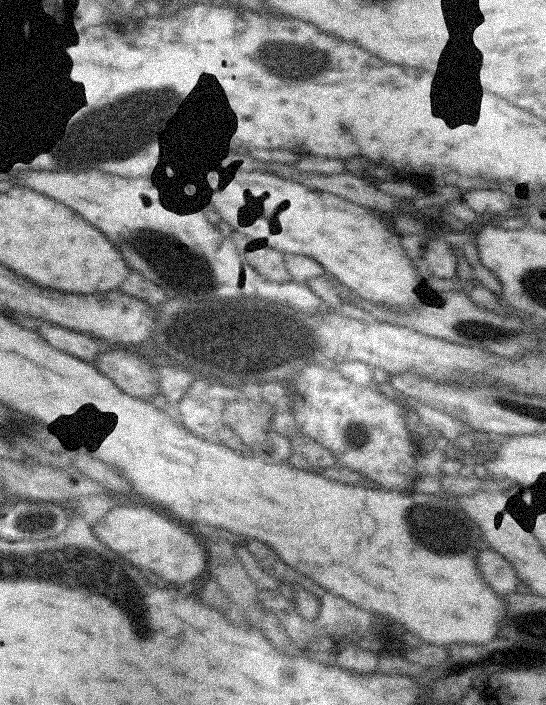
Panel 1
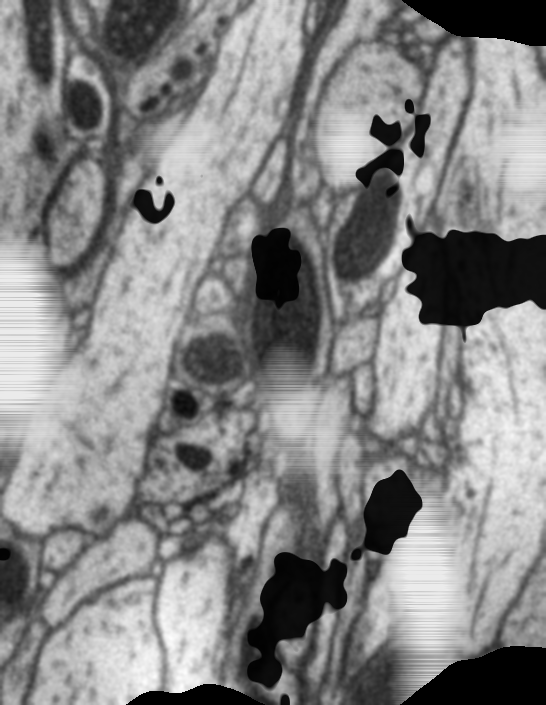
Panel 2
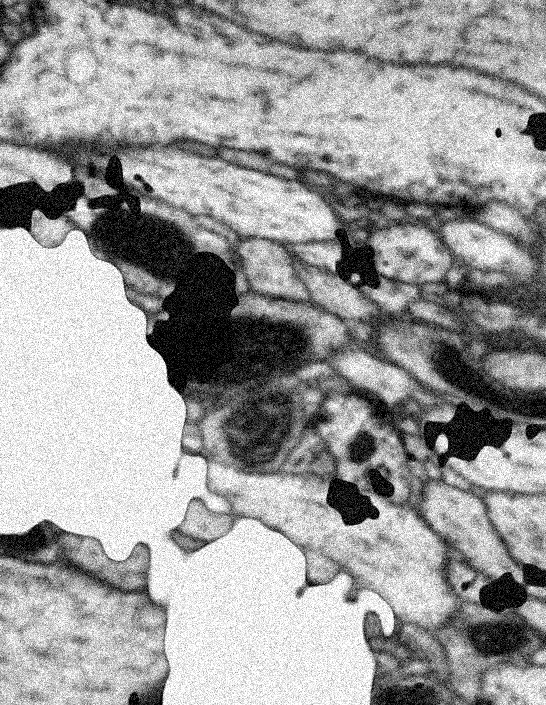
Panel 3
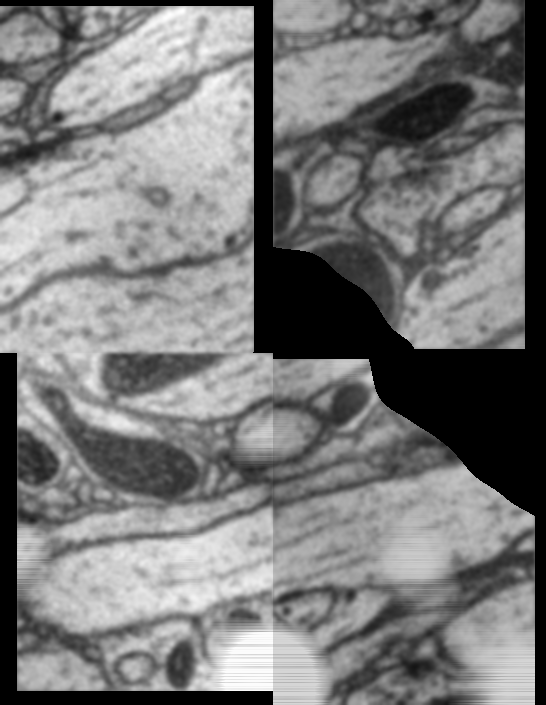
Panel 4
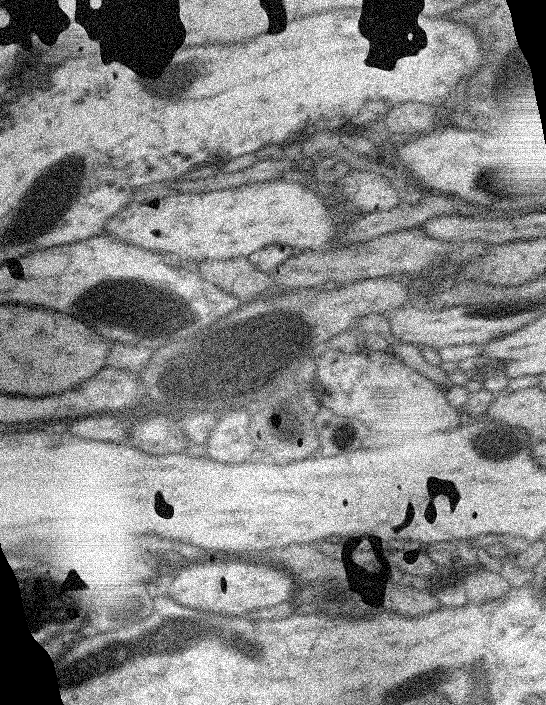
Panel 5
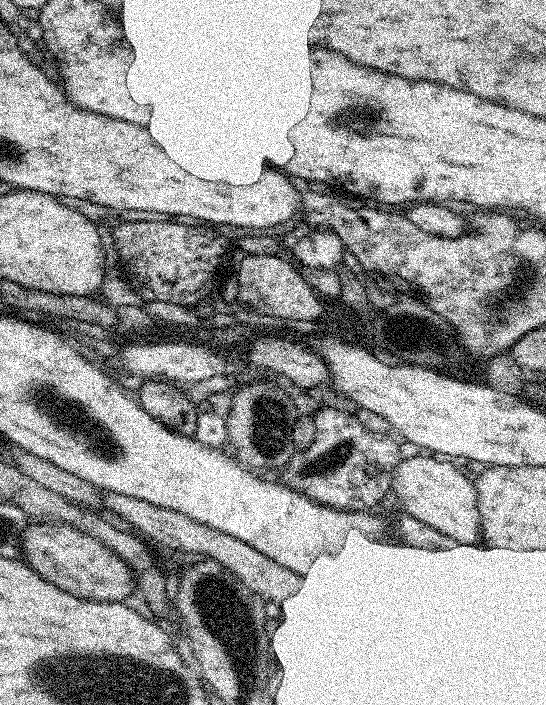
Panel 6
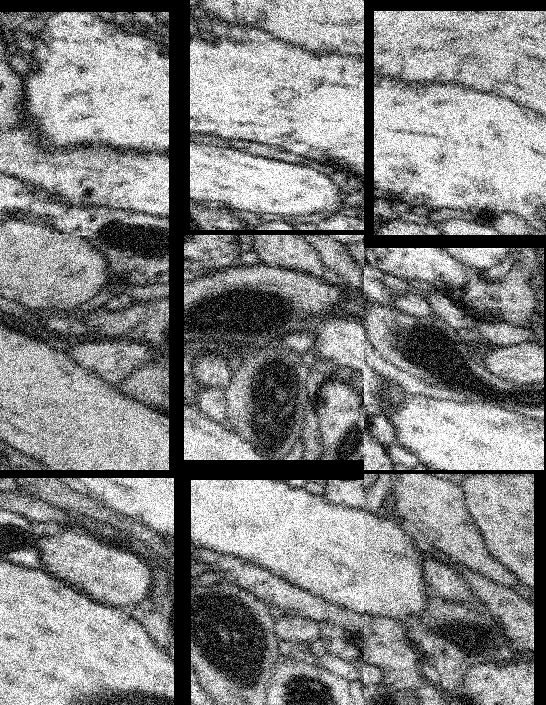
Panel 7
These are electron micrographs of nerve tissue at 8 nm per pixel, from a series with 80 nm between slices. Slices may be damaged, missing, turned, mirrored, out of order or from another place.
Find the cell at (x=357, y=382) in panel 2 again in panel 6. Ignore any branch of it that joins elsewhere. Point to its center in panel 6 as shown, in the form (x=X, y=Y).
(x=321, y=251)

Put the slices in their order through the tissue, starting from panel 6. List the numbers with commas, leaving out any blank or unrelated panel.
6, 4, 7, 3, 2, 5, 1

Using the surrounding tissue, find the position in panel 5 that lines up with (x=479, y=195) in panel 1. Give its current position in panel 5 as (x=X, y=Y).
(x=391, y=112)

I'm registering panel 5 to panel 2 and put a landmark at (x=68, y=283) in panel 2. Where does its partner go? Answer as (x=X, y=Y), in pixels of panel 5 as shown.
(x=293, y=576)

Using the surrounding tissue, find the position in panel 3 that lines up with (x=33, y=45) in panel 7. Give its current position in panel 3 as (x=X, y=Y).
(x=33, y=13)

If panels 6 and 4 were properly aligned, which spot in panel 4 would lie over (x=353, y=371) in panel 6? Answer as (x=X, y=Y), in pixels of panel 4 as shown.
(x=459, y=40)

